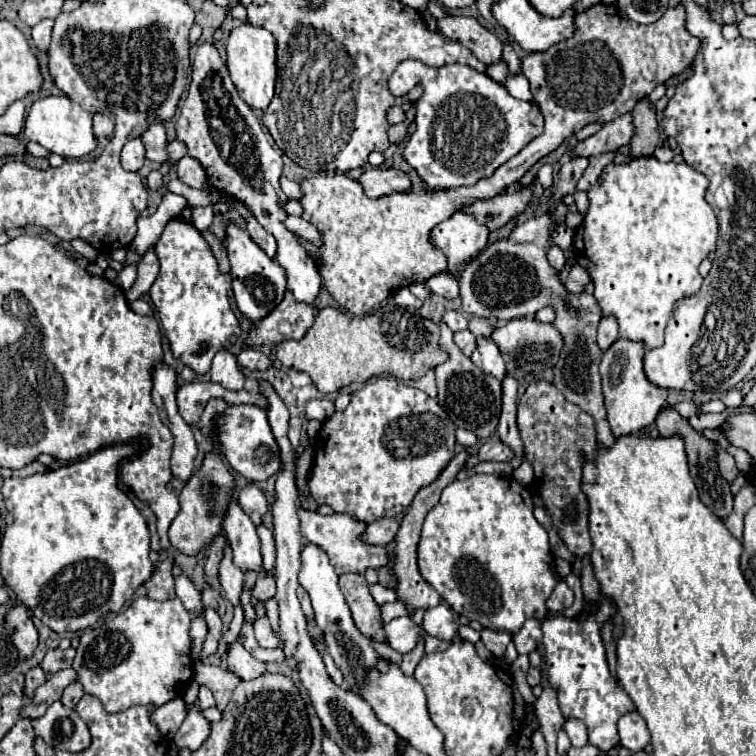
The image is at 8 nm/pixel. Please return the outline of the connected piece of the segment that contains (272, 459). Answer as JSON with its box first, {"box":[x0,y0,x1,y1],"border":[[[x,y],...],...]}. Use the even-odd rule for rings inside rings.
{"box":[213,404,281,482],"border":[[[239,404],[229,406],[225,412],[217,414],[213,418],[213,442],[217,442],[217,448],[221,450],[227,464],[239,472],[249,482],[263,482],[269,476],[277,474],[281,468],[279,460],[279,448],[277,442],[269,430],[269,422],[265,418],[265,410],[253,404]]]}

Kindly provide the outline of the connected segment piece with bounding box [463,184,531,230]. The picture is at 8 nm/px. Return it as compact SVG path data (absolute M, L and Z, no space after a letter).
M519 184L509 186L503 194L499 194L493 200L479 200L471 206L465 206L463 210L471 216L475 216L481 224L487 224L489 230L497 230L505 226L511 218L519 216L525 206L531 200L531 186L521 188Z

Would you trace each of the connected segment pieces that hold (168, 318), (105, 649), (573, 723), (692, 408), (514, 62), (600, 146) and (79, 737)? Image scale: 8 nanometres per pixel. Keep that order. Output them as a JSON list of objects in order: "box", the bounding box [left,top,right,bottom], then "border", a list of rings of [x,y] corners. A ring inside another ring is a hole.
[{"box":[149,218,241,374],"border":[[[171,218],[167,222],[155,246],[155,254],[161,270],[149,290],[149,296],[157,308],[171,352],[197,374],[205,374],[211,368],[213,356],[219,350],[231,348],[241,336],[239,320],[235,318],[227,298],[231,290],[231,276],[219,270],[201,232],[183,218]]]},{"box":[73,596,193,714],"border":[[[143,596],[133,600],[131,606],[115,618],[85,630],[73,660],[73,670],[77,672],[85,694],[97,696],[111,714],[135,704],[163,706],[165,702],[183,696],[193,676],[193,658],[189,652],[191,618],[191,612],[187,612],[177,598],[157,602]],[[109,652],[115,652],[115,658],[109,658],[111,664],[105,666],[103,660]]]},{"box":[565,718,587,748],"border":[[[575,718],[567,720],[565,722],[565,732],[569,734],[573,748],[583,748],[587,744],[587,728],[581,720],[575,720]]]},{"box":[667,402,697,418],"border":[[[677,402],[677,404],[667,404],[669,408],[675,408],[683,418],[691,418],[697,412],[697,406],[693,402]]]},{"box":[502,42,520,74],"border":[[[503,42],[502,57],[505,64],[507,64],[507,68],[509,68],[509,72],[511,72],[511,74],[519,74],[520,60],[513,46],[511,46],[511,42]]]},{"box":[573,114,633,158],"border":[[[623,114],[621,118],[615,118],[613,122],[603,124],[603,128],[595,136],[579,142],[573,148],[573,154],[589,158],[593,154],[613,152],[619,146],[629,144],[631,138],[633,138],[633,118],[631,118],[631,114]]]},{"box":[33,702,91,752],"border":[[[55,702],[43,718],[33,720],[33,730],[49,746],[67,752],[83,752],[91,744],[87,724],[71,708]]]}]

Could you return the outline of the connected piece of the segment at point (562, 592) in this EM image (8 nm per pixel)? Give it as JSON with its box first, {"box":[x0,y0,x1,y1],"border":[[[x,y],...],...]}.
{"box":[547,580,573,612],"border":[[[559,580],[557,586],[553,588],[551,596],[547,598],[547,610],[549,612],[561,612],[561,610],[569,608],[571,604],[573,604],[573,590],[563,580]]]}

